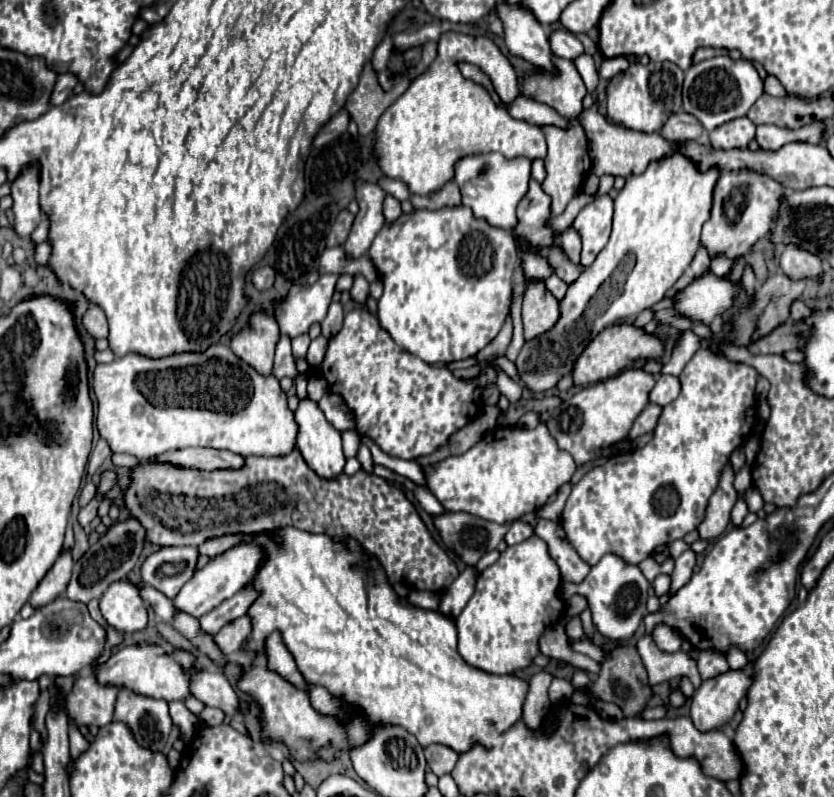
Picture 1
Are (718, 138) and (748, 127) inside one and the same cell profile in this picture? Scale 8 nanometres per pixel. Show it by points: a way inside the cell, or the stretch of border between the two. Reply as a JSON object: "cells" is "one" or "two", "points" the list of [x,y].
{"cells":"one","points":[[729,144],[740,121]]}

